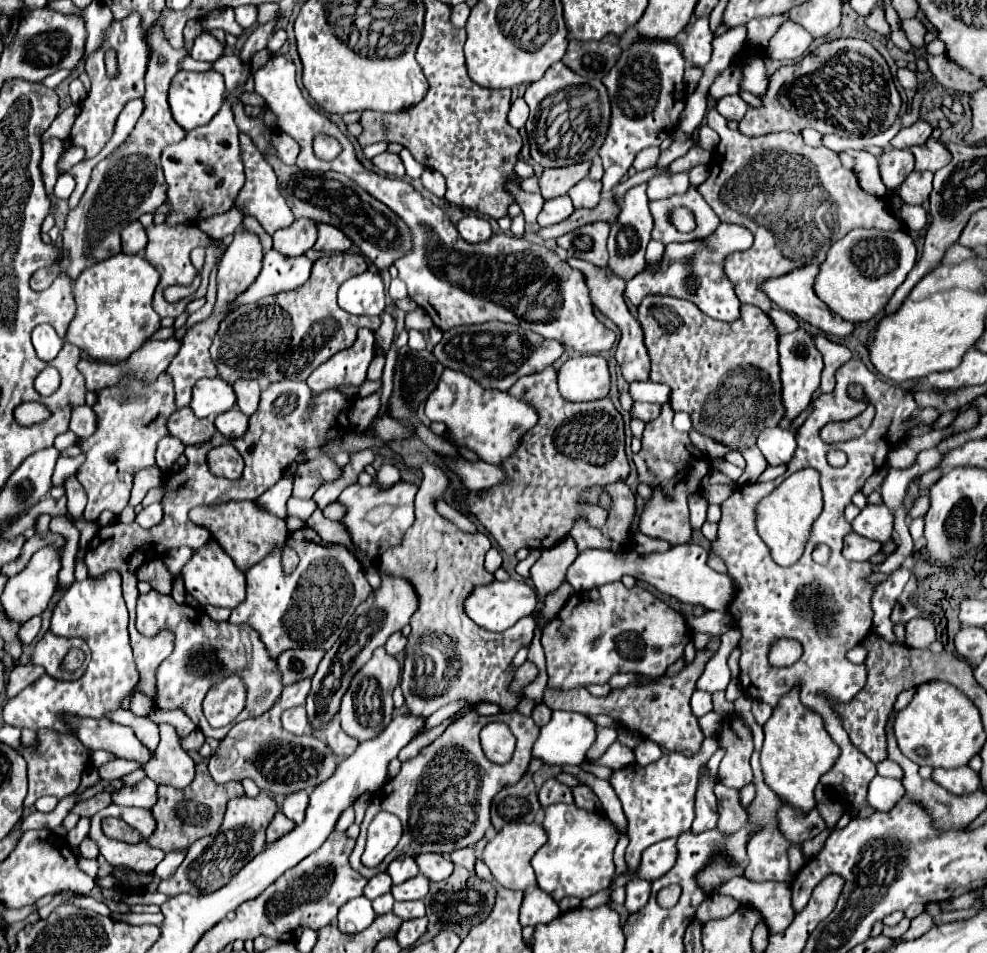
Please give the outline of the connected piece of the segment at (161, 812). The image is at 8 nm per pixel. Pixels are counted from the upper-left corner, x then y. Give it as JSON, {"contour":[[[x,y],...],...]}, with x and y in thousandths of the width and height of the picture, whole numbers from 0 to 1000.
{"contour":[[[203,801],[199,805],[199,815],[190,826],[178,828],[178,826],[162,824],[160,845],[156,845],[156,849],[154,849],[156,859],[158,859],[158,872],[152,878],[152,887],[158,887],[166,895],[188,893],[199,880],[219,874],[223,870],[225,857],[229,851],[229,843],[235,836],[241,836],[245,832],[247,832],[247,828],[243,822],[237,822],[237,820],[231,820],[227,824],[217,822],[215,815],[209,811],[207,801]]]}

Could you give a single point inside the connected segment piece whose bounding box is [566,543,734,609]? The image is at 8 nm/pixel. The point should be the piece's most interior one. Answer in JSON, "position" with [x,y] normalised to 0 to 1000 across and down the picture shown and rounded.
{"position":[691,600]}

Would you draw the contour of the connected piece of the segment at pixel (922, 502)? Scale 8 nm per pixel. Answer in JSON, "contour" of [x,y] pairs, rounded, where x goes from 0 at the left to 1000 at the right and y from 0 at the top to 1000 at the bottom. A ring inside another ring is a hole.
{"contour":[[[930,522],[920,530],[920,542],[928,545],[928,542],[936,542],[940,536],[940,522]]]}

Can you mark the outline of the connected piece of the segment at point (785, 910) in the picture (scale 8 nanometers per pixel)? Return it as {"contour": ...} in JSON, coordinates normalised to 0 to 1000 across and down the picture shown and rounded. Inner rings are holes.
{"contour":[[[744,920],[736,924],[727,937],[766,952],[776,962],[780,979],[794,977],[804,964],[798,927],[764,927],[754,920]]]}

